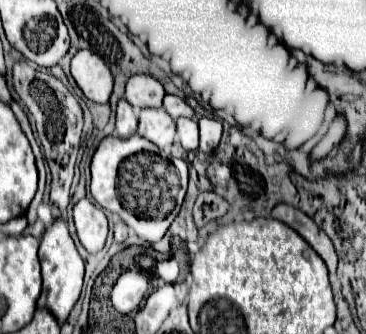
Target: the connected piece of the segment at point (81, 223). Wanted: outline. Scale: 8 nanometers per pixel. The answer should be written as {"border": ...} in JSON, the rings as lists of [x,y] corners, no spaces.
{"border":[[[83,198],[75,204],[73,218],[75,218],[77,236],[83,248],[91,254],[103,250],[105,238],[107,238],[107,218],[103,210],[99,210],[91,200]]]}

